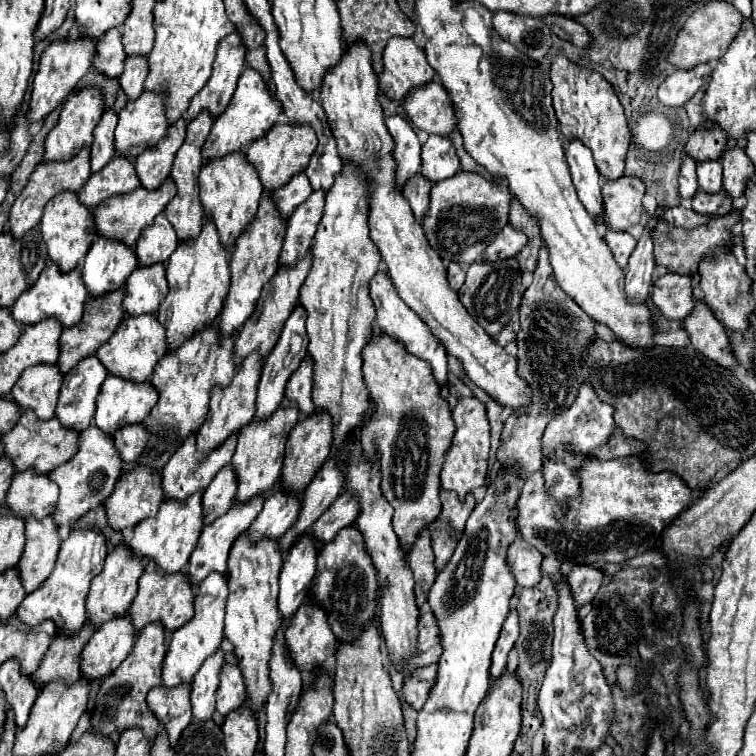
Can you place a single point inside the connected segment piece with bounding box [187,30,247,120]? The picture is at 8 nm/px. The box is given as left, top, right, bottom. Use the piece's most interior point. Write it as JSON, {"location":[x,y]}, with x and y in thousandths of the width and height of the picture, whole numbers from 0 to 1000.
{"location":[286,124]}

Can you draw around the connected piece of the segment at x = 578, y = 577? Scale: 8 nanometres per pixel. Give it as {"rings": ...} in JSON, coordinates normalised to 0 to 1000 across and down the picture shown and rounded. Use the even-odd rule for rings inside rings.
{"rings":[[[763,749],[761,754],[755,754],[750,759],[750,770],[758,780],[758,791],[761,791],[763,802],[771,802],[774,796],[784,794],[798,765],[800,765],[798,754],[782,751],[782,749]]]}

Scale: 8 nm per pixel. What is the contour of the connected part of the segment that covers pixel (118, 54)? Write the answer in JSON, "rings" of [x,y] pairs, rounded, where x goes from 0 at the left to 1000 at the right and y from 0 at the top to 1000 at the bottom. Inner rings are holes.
{"rings":[[[147,37],[147,42],[142,42],[142,48],[136,48],[136,53],[131,53],[131,61],[128,61],[128,74],[123,87],[147,103],[163,95],[163,79],[168,77],[160,53],[163,53],[160,40]]]}

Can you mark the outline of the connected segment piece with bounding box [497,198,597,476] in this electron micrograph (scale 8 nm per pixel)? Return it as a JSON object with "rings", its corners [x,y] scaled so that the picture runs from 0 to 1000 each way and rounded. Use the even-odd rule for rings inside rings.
{"rings":[[[681,262],[676,265],[673,296],[694,304],[694,310],[700,312],[700,323],[684,339],[689,357],[692,360],[708,357],[705,373],[694,384],[689,397],[689,407],[687,407],[689,434],[684,439],[687,495],[705,513],[705,534],[700,540],[681,542],[671,553],[663,574],[657,611],[663,616],[687,614],[689,630],[697,630],[716,619],[716,577],[724,558],[739,550],[739,545],[750,542],[761,529],[761,521],[769,511],[771,471],[776,471],[782,455],[790,450],[790,439],[787,439],[790,429],[782,423],[782,418],[776,418],[776,413],[771,413],[771,407],[766,407],[766,402],[761,402],[761,397],[755,397],[755,392],[750,392],[739,381],[731,365],[731,354],[726,349],[724,325],[716,325],[713,294],[708,291],[708,286],[692,278]],[[710,333],[713,333],[713,347],[710,347]]]}

